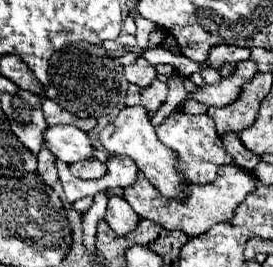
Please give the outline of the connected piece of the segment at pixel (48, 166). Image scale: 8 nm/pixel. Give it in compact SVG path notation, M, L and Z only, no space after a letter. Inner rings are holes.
M41 147L41 151L37 153L37 161L39 161L37 175L41 177L41 181L45 181L45 185L53 187L57 183L57 167L53 153L47 147Z

